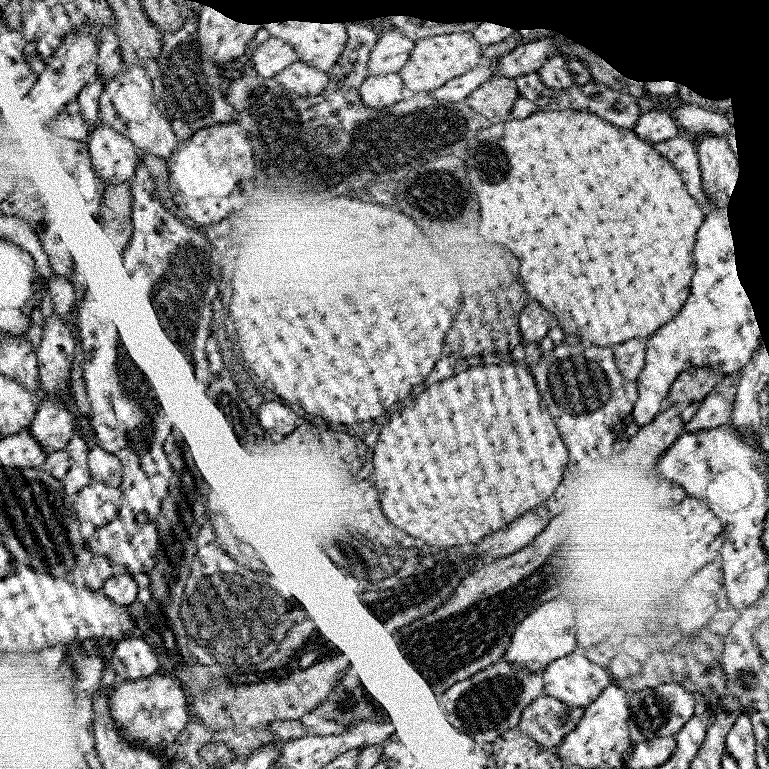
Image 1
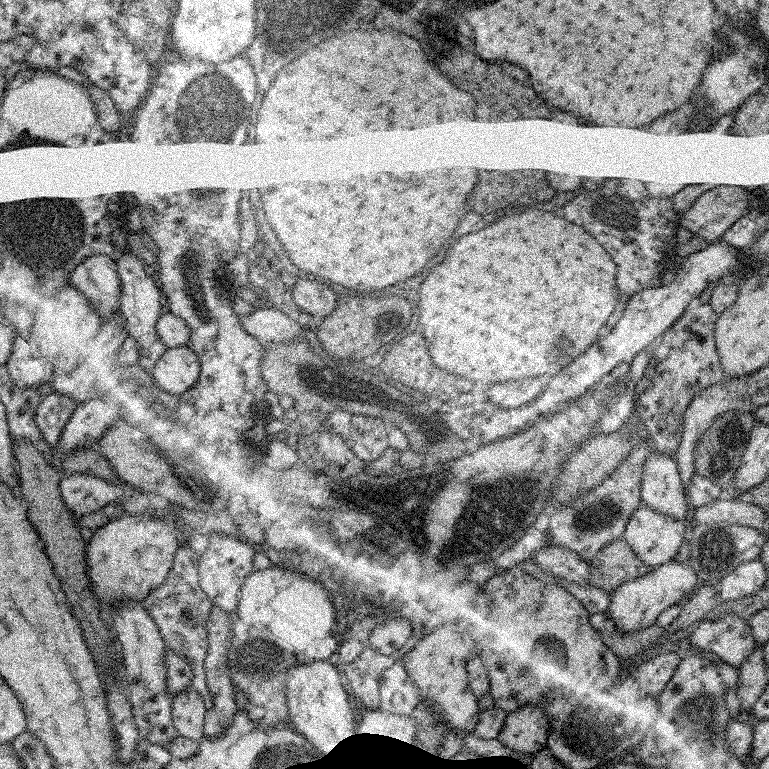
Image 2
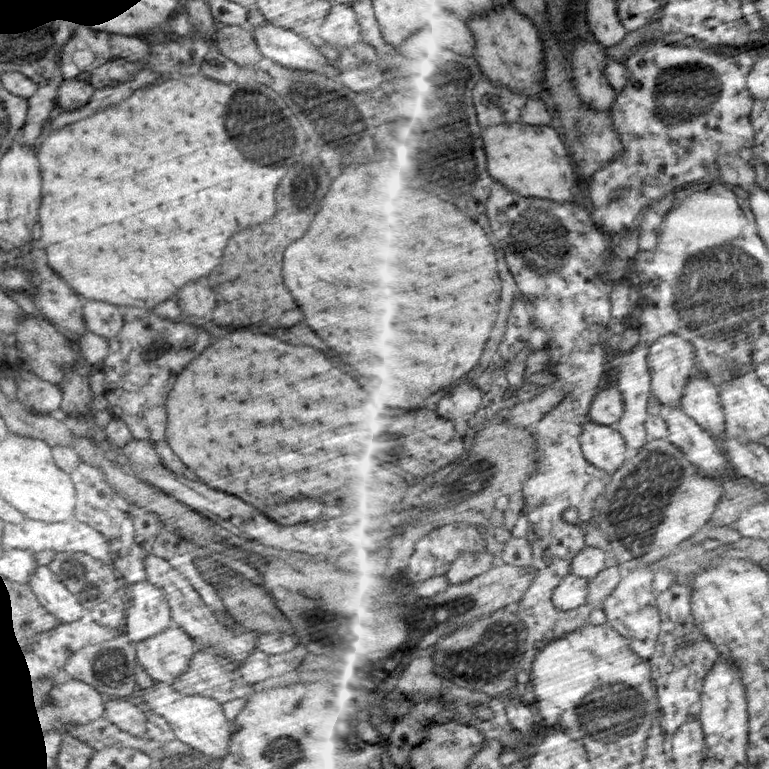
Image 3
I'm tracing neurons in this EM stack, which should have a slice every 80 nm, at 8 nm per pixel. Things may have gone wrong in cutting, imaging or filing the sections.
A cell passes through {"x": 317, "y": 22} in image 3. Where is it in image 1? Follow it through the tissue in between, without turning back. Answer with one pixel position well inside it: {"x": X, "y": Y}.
{"x": 436, "y": 60}

